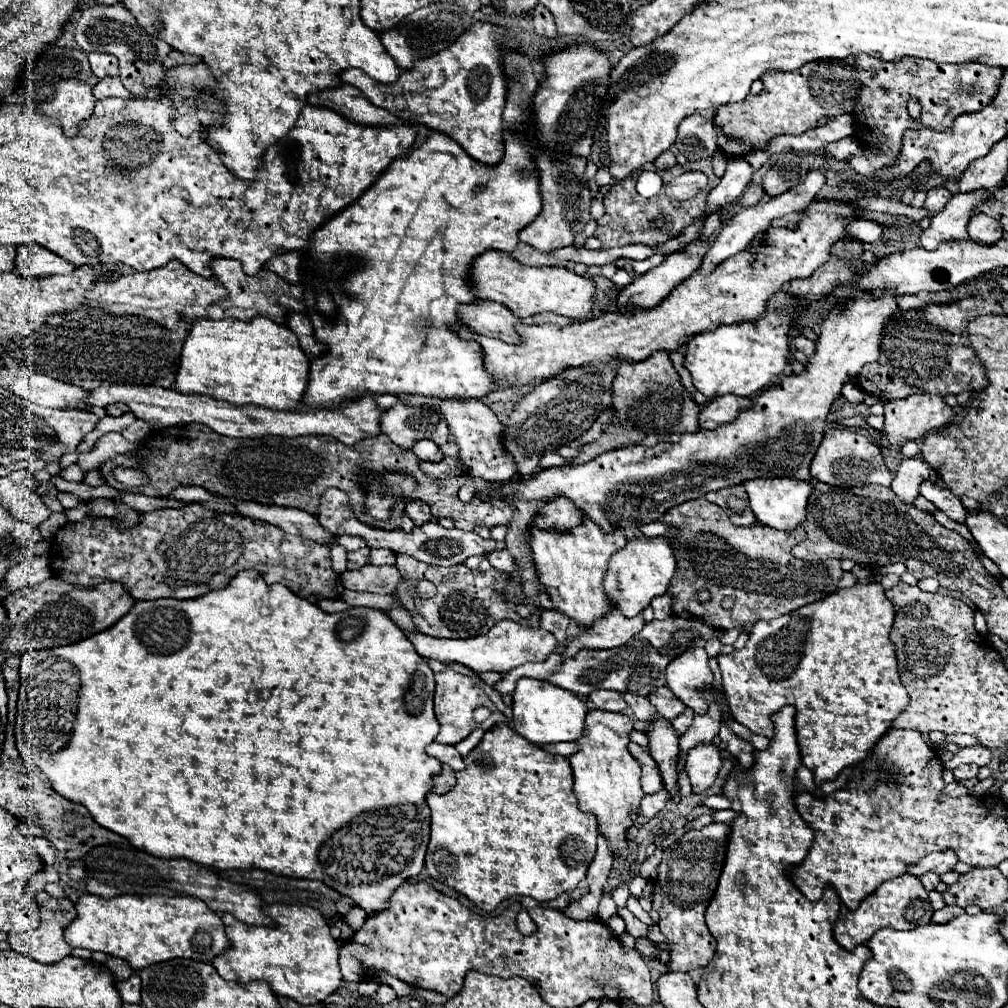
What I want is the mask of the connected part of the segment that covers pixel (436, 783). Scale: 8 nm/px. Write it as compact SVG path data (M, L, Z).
M443 766L441 774L433 776L433 792L445 794L455 786L455 772L449 766Z

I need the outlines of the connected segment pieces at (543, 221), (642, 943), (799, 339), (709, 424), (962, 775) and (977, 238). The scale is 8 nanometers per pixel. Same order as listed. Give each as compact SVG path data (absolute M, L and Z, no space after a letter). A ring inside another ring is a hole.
M537 154L537 168L541 174L541 196L543 196L543 210L541 214L527 224L519 232L519 240L533 246L541 252L553 252L565 246L571 246L575 236L585 228L589 222L589 204L591 204L591 190L587 188L585 178L585 158L577 156L561 156L561 154ZM581 178L581 190L577 180Z
M645 936L643 938L637 938L635 940L635 948L643 954L643 956L651 956L651 958L655 958L655 946L653 946L653 942L651 940L647 940Z
M795 336L795 338L793 338L793 344L795 344L797 350L801 350L801 352L807 354L807 356L811 356L813 350L815 350L815 342L809 340L809 338L805 338L805 336Z
M735 394L717 396L701 410L701 428L717 428L721 424L729 424L737 418L737 414L745 408L751 408L751 398L741 398Z
M963 764L963 766L959 766L959 768L953 770L957 782L961 782L961 780L969 780L969 778L977 778L977 772L979 772L979 768L973 766L973 764Z
M985 214L973 216L967 226L967 232L969 232L971 240L977 244L993 244L993 242L1001 240L1001 236L1003 236L999 222L991 216L985 216Z

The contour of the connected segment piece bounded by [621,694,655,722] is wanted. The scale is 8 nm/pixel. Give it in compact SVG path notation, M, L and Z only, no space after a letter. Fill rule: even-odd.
M621 694L621 696L623 696L623 700L633 708L635 716L637 716L639 720L643 720L643 722L647 722L647 720L651 718L651 714L655 712L655 708L651 706L651 702L649 702L647 698L641 698L641 696L637 696L637 694Z

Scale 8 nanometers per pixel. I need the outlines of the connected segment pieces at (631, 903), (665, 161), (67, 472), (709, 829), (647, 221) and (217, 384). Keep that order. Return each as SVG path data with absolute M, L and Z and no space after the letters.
M629 896L629 900L627 900L627 908L629 908L629 912L631 914L635 914L641 922L645 922L647 926L651 926L653 924L653 920L651 920L651 916L641 908L641 904L639 904L639 900L635 898L635 896Z
M667 150L667 152L663 152L663 154L655 160L655 166L657 166L657 170L671 170L671 168L677 166L677 158L675 158L675 154L673 154L671 150Z
M75 462L75 464L67 466L65 470L61 470L61 472L59 472L59 476L61 476L61 478L65 478L65 480L71 480L71 482L81 482L81 480L83 480L83 476L85 476L85 472L83 472L83 470L81 470L81 466Z
M709 824L701 830L685 832L671 848L663 850L663 860L653 880L653 910L659 912L659 928L667 938L669 970L695 972L715 956L715 938L709 934L703 916L723 868L727 834L729 824Z
M707 170L709 174L709 188L701 190L695 198L685 200L685 202L673 202L667 200L667 196L659 194L655 198L643 198L635 190L635 174L623 182L615 182L611 190L603 196L603 204L607 208L605 216L597 220L597 230L595 238L601 240L603 248L615 248L615 246L627 246L633 242L647 242L649 246L663 244L675 236L679 236L689 224L697 222L701 216L707 212L707 194L711 188L719 184L719 178L713 174L713 170Z
M257 316L251 322L239 320L197 320L181 350L181 364L175 380L175 390L183 394L205 394L215 400L225 400L237 406L257 404L263 408L297 410L309 378L309 356L299 350L299 340L293 330L273 322L267 316Z

